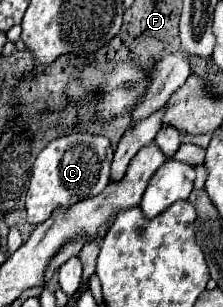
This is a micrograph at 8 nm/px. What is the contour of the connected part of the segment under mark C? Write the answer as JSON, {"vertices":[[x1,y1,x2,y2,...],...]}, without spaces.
{"vertices":[[70,133,50,141,34,161,30,185,26,191,26,213,32,225,44,223,56,207,72,205,76,201,96,197,110,183,112,163,110,141,102,135]]}

